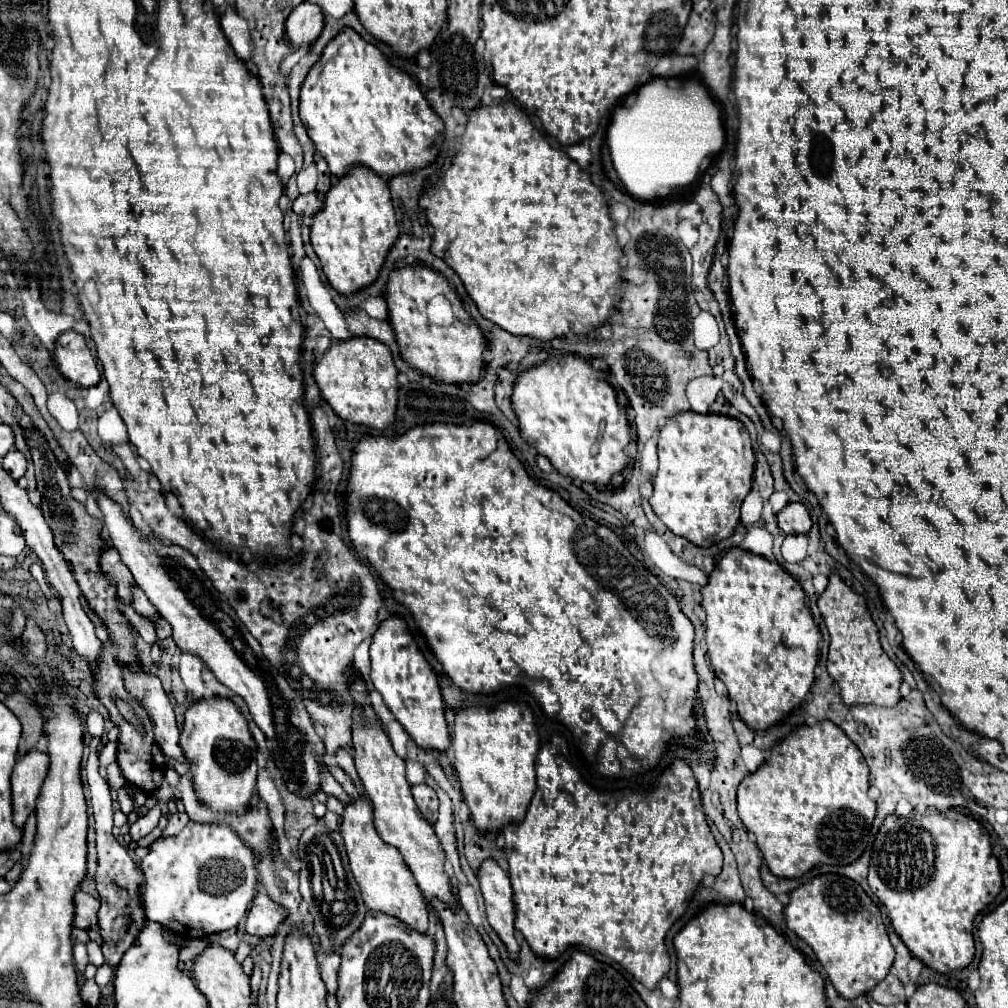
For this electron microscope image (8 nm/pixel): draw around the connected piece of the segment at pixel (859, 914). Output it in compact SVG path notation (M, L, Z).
M822 873L796 887L784 907L784 919L786 925L814 949L828 979L844 999L856 999L868 993L892 967L894 947L884 929L880 909L856 881L844 875Z

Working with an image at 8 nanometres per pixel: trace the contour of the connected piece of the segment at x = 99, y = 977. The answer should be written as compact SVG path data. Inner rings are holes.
M104 963L104 965L96 971L94 981L96 981L96 983L98 983L98 987L102 989L102 987L106 987L106 985L112 981L112 977L114 977L114 969L110 969L110 965L108 965L108 963Z

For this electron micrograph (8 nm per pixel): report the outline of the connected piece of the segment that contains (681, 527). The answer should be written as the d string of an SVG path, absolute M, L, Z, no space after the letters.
M680 411L660 429L658 457L660 467L654 477L654 493L648 501L654 513L664 521L664 525L672 533L692 541L698 547L710 547L730 537L736 523L740 521L740 505L752 487L752 473L756 463L750 435L744 429L742 421L716 413L702 415L696 411Z

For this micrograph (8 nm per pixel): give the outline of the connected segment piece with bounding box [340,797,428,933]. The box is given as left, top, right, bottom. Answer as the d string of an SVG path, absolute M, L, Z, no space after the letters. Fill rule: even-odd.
M366 797L352 799L350 803L344 805L340 833L344 837L350 867L360 885L366 907L388 913L388 915L400 919L402 923L406 923L408 927L412 927L420 933L426 933L426 929L428 929L426 899L422 897L410 869L406 867L402 855L398 853L398 849L386 845L382 841L382 837L378 835L374 821L372 821L372 809L370 809L370 803Z

